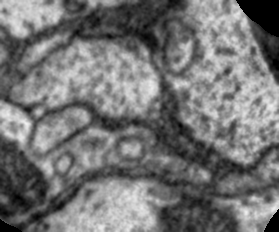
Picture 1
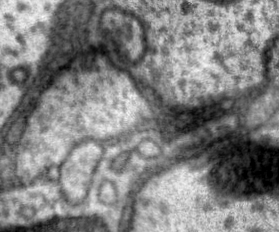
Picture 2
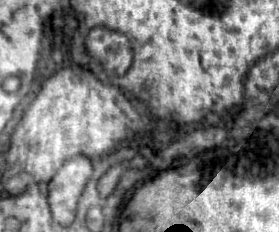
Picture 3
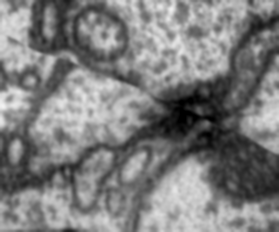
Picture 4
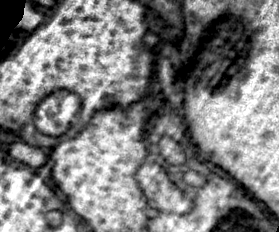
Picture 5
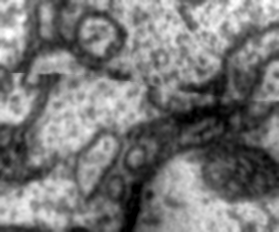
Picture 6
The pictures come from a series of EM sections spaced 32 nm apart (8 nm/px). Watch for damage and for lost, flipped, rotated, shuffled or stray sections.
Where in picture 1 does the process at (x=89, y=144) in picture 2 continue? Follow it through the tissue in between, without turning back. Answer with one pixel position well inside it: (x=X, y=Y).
(x=54, y=129)

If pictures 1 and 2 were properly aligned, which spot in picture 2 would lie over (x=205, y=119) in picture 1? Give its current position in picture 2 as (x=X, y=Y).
(x=192, y=82)

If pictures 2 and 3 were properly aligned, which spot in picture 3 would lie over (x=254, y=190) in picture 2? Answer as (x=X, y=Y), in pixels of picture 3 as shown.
(x=268, y=174)

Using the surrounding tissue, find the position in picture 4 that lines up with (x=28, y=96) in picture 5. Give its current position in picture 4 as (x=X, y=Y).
(x=101, y=0)

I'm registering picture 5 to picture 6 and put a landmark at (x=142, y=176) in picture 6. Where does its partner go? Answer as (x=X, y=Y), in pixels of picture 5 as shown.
(x=190, y=152)

